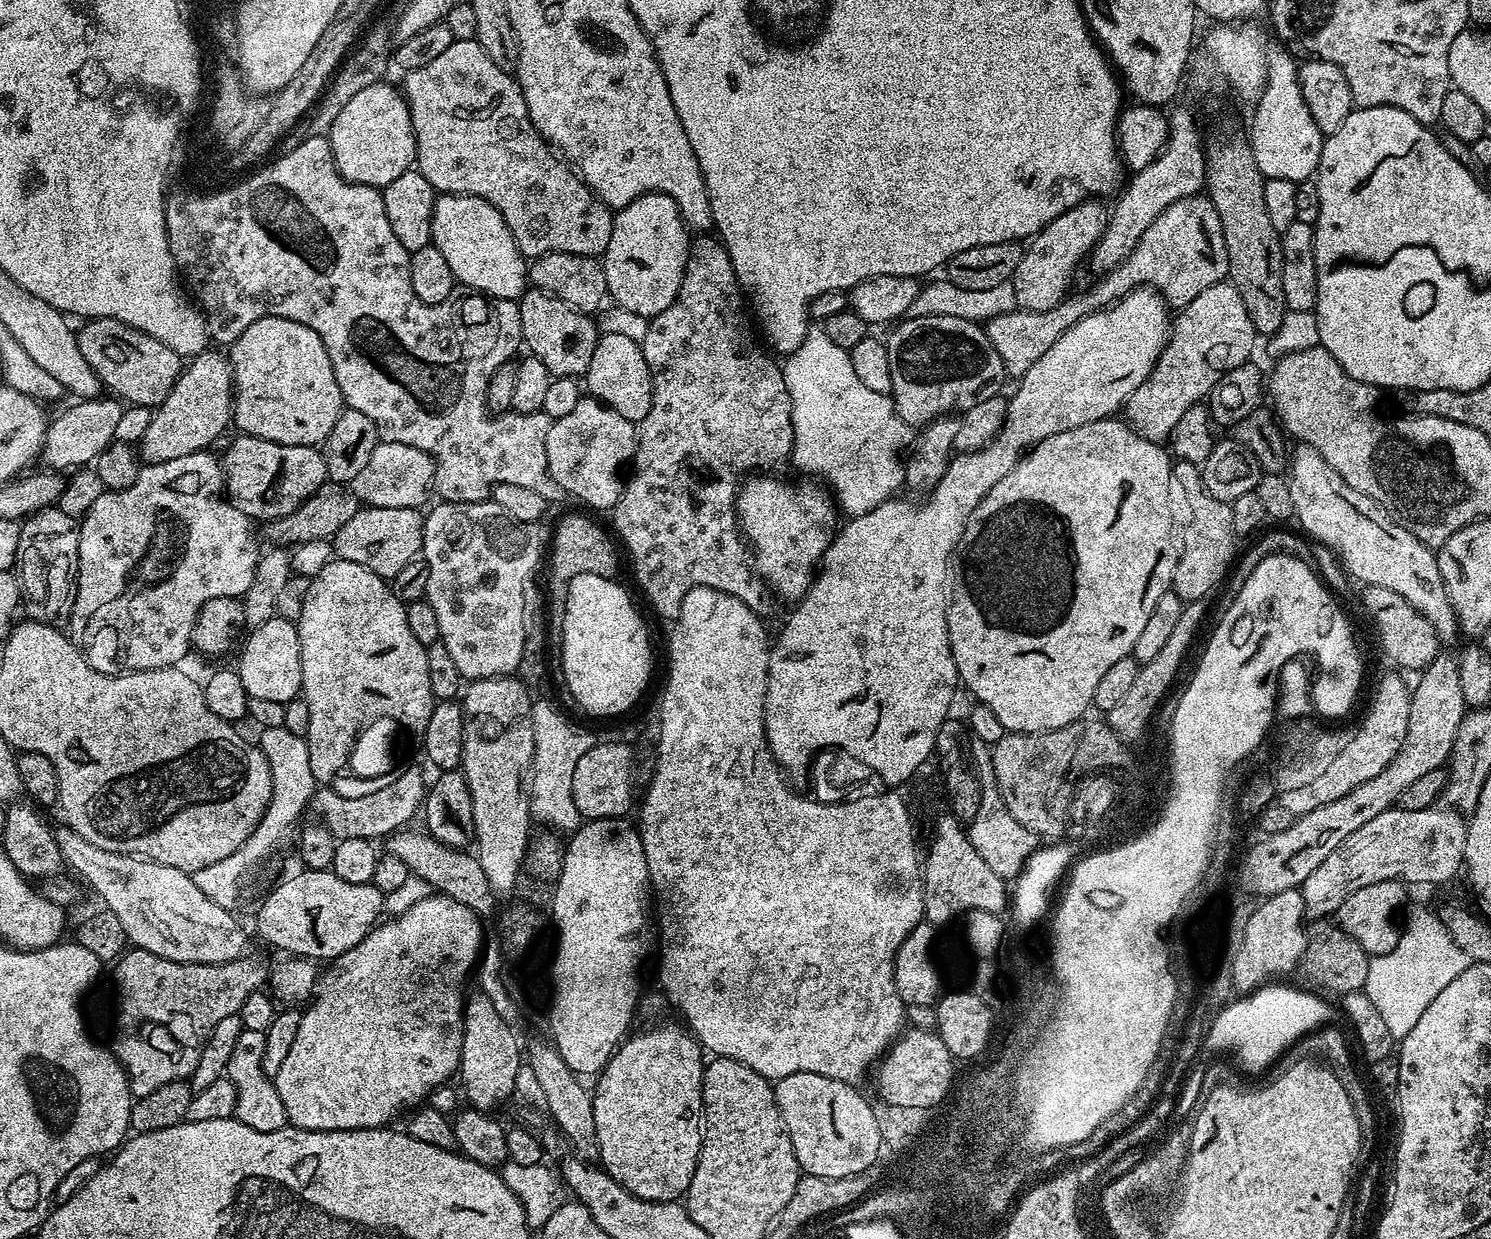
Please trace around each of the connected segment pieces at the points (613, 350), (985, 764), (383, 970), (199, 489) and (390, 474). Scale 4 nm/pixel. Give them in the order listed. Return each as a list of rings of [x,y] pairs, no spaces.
[[[604,332],[594,346],[594,358],[586,377],[587,391],[600,400],[607,408],[613,408],[622,418],[639,422],[650,414],[652,401],[652,371],[646,366],[641,341],[626,338],[626,334]]]
[[[975,737],[969,741],[968,745],[973,773],[979,782],[977,813],[966,824],[968,840],[974,846],[974,850],[978,850],[982,862],[986,862],[986,866],[990,866],[994,874],[998,874],[1008,882],[1019,876],[1024,864],[1036,853],[1038,837],[1022,826],[1021,822],[1015,821],[1004,808],[1002,796],[995,782],[991,747]]]
[[[443,894],[427,896],[422,898],[422,902],[414,902],[414,906],[410,906],[410,910],[406,910],[401,916],[385,919],[383,923],[368,932],[366,938],[358,942],[358,946],[346,950],[346,954],[331,961],[325,967],[328,968],[325,972],[323,969],[322,975],[315,983],[314,995],[307,1007],[303,1009],[298,1022],[298,1034],[294,1037],[294,1043],[291,1044],[286,1059],[282,1061],[282,1070],[278,1070],[278,1074],[274,1077],[278,1098],[282,1098],[282,1106],[286,1106],[288,1124],[291,1127],[322,1130],[323,1132],[383,1128],[391,1125],[395,1116],[402,1115],[403,1117],[404,1108],[415,1109],[421,1102],[427,1101],[428,1093],[433,1088],[449,1083],[457,1075],[460,1067],[460,1051],[463,1046],[466,997],[463,984],[468,971],[472,967],[472,971],[477,967],[478,957],[481,955],[480,920],[476,916],[479,915],[473,909],[467,908],[462,902],[454,902],[454,898]]]
[[[205,450],[195,452],[194,454],[186,454],[186,458],[170,458],[170,462],[162,462],[161,464],[145,463],[138,474],[138,482],[134,482],[134,486],[130,486],[126,490],[118,490],[110,492],[105,490],[98,498],[98,502],[94,502],[94,506],[90,506],[90,510],[79,521],[80,541],[78,542],[78,574],[76,575],[76,598],[72,601],[72,614],[70,617],[70,625],[72,624],[71,639],[74,641],[80,653],[86,658],[86,662],[94,670],[98,670],[107,676],[118,676],[122,672],[141,672],[142,670],[154,670],[155,668],[170,668],[181,663],[187,652],[192,648],[192,631],[194,630],[194,622],[198,618],[198,610],[202,610],[202,606],[206,606],[206,602],[210,602],[210,598],[226,598],[227,596],[243,597],[250,590],[250,586],[254,582],[254,574],[256,573],[256,564],[260,561],[261,545],[255,544],[256,536],[252,533],[254,521],[252,517],[242,514],[242,510],[238,510],[233,506],[231,500],[228,499],[224,490],[224,465],[219,459],[212,457],[211,451]]]
[[[402,442],[377,443],[370,462],[358,473],[350,490],[369,508],[419,508],[423,509],[424,499],[432,488],[436,463],[430,454]]]

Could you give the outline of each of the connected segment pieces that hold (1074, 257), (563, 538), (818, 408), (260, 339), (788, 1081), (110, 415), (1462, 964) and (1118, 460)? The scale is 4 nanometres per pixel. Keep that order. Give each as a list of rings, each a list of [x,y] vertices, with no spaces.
[[[1099,199],[1084,200],[1078,206],[1066,210],[1066,214],[1058,214],[1054,222],[1050,222],[1040,233],[1031,237],[1025,247],[1022,262],[1018,262],[1018,270],[1011,278],[1014,286],[1016,303],[1026,312],[1045,312],[1057,308],[1064,297],[1069,295],[1072,275],[1079,264],[1085,263],[1093,246],[1102,238],[1108,225],[1109,209],[1103,208]]]
[[[564,516],[557,522],[556,533],[552,536],[552,581],[548,584],[552,597],[548,600],[546,615],[546,644],[549,649],[559,649],[562,642],[562,618],[566,610],[568,583],[578,578],[578,574],[617,575],[616,571],[620,568],[620,560],[616,557],[617,545],[609,536],[588,516]]]
[[[822,330],[809,331],[808,336],[802,342],[802,346],[798,346],[798,350],[787,353],[786,359],[783,361],[784,381],[786,382],[786,390],[790,394],[790,402],[792,403],[792,425],[794,426],[794,442],[792,443],[791,463],[796,463],[804,472],[809,472],[809,477],[815,478],[817,481],[823,482],[830,489],[831,495],[834,497],[835,503],[838,505],[841,513],[845,512],[845,517],[851,518],[861,516],[870,510],[874,510],[874,506],[882,506],[882,502],[895,497],[899,488],[904,484],[904,462],[905,452],[909,444],[912,442],[914,435],[913,425],[907,424],[896,412],[896,407],[892,405],[891,399],[882,394],[874,394],[874,390],[867,388],[858,378],[858,374],[854,374],[854,370],[850,366],[849,349],[838,346],[838,342],[834,342]]]
[[[267,316],[258,318],[258,322],[250,322],[230,346],[230,363],[234,385],[232,418],[243,435],[266,438],[279,444],[320,446],[330,430],[334,430],[334,422],[338,422],[346,407],[334,378],[334,366],[330,366],[330,354],[326,354],[326,346],[322,346],[322,338],[318,338],[310,326],[302,326],[302,322],[290,322],[290,318],[281,316]]]
[[[799,1072],[775,1081],[776,1101],[782,1114],[782,1122],[790,1134],[794,1154],[800,1163],[801,1173],[818,1178],[846,1178],[859,1172],[869,1171],[872,1163],[880,1160],[880,1129],[875,1107],[859,1091],[859,1087],[847,1084],[822,1074]]]
[[[84,398],[72,402],[68,409],[57,420],[53,419],[44,435],[42,460],[52,470],[79,470],[91,465],[96,457],[116,440],[118,421],[122,418],[125,405],[116,398]]]
[[[1410,908],[1407,909],[1408,925],[1403,925],[1398,946],[1394,946],[1390,954],[1371,957],[1366,970],[1369,992],[1376,1006],[1384,1013],[1389,1028],[1401,1038],[1414,1030],[1426,1006],[1430,1006],[1430,1002],[1434,1002],[1434,998],[1438,998],[1438,994],[1442,994],[1442,990],[1446,990],[1470,963],[1435,911]]]
[[[1109,418],[1086,422],[1074,430],[1066,430],[1062,434],[1054,434],[1050,438],[1046,438],[1041,444],[1037,444],[1035,448],[1031,449],[1027,455],[1018,461],[1014,466],[1014,470],[1010,470],[1010,474],[1006,474],[1006,478],[1002,478],[1002,482],[998,482],[993,486],[990,494],[986,494],[986,498],[982,498],[982,502],[978,502],[978,506],[970,514],[950,565],[950,595],[948,597],[948,637],[950,638],[950,650],[954,654],[956,675],[959,683],[963,687],[965,684],[977,696],[975,699],[979,703],[985,704],[986,707],[989,707],[994,712],[994,716],[1003,726],[1005,733],[1048,732],[1058,730],[1060,727],[1070,726],[1072,723],[1079,721],[1087,713],[1084,711],[1087,708],[1091,709],[1093,707],[1094,690],[1098,687],[1098,682],[1101,678],[1105,676],[1106,670],[1110,670],[1110,666],[1114,666],[1114,662],[1122,662],[1122,658],[1131,656],[1134,650],[1134,642],[1138,642],[1138,637],[1142,635],[1142,630],[1146,626],[1146,621],[1149,620],[1155,604],[1158,603],[1158,598],[1162,598],[1162,594],[1166,594],[1171,589],[1174,570],[1176,569],[1178,546],[1175,537],[1173,536],[1172,538],[1172,504],[1170,502],[1170,494],[1174,492],[1174,481],[1172,479],[1173,463],[1173,457],[1170,455],[1167,447],[1161,446],[1157,441],[1142,438],[1132,429],[1131,424],[1123,419]]]

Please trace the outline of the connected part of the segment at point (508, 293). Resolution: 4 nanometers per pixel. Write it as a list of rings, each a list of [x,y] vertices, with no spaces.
[[[453,192],[437,195],[432,219],[431,243],[438,250],[442,250],[442,255],[446,257],[454,278],[465,288],[483,292],[489,298],[519,301],[529,287],[529,265],[526,263],[526,257],[521,254],[514,242],[514,234],[510,234],[502,214],[498,214],[498,210],[490,206],[490,202],[486,202],[481,196],[467,196]]]

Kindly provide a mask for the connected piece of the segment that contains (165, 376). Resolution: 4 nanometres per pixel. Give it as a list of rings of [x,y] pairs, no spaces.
[[[89,319],[84,329],[79,329],[80,349],[86,362],[96,372],[105,389],[113,397],[138,408],[155,409],[170,394],[174,382],[180,377],[182,358],[170,346],[150,338],[136,328],[127,328],[117,320]]]

